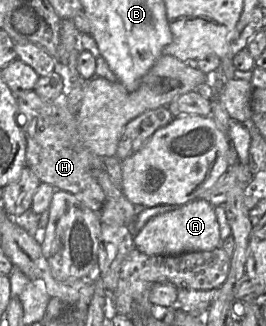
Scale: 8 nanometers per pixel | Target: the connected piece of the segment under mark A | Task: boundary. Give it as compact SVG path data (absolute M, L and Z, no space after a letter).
M204 199L193 200L170 212L152 217L134 236L135 249L152 256L211 251L220 245L220 229L214 206Z

